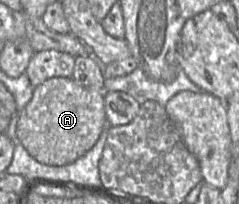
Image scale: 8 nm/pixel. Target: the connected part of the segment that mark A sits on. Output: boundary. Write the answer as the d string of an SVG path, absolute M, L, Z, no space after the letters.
M54 77L35 87L29 103L17 112L16 136L38 162L62 166L76 161L95 145L105 122L102 92L86 89L73 78Z

